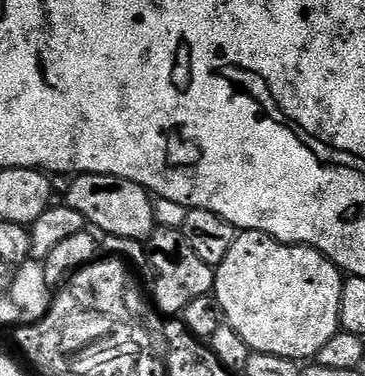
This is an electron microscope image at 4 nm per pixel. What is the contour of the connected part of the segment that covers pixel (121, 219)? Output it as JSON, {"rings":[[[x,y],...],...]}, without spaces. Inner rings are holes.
{"rings":[[[78,174],[70,182],[73,183],[65,198],[63,194],[64,205],[75,208],[75,212],[79,212],[94,231],[105,236],[130,238],[139,243],[153,235],[157,226],[157,217],[153,215],[154,199],[139,184],[110,174]]]}

